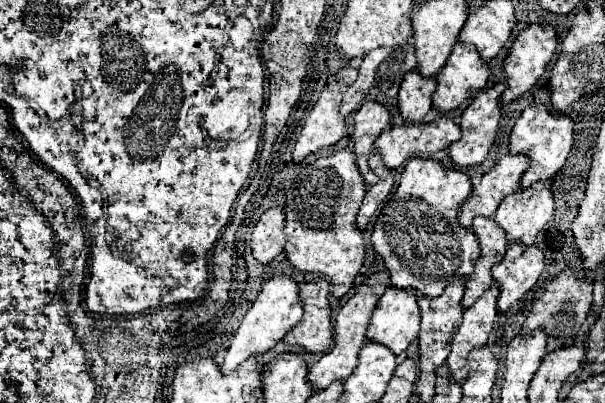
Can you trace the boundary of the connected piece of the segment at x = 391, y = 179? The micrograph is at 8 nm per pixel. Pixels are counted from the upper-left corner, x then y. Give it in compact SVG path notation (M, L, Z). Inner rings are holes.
M373 152L369 156L369 166L381 178L381 182L377 182L377 184L373 184L373 186L367 188L367 194L363 198L361 210L357 214L357 226L361 230L369 224L369 218L375 214L375 210L379 208L379 204L391 194L393 184L395 184L395 172L391 172L391 168L383 168L383 162L379 160L379 152Z

